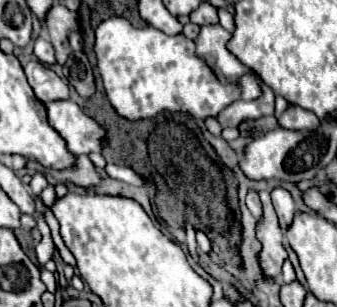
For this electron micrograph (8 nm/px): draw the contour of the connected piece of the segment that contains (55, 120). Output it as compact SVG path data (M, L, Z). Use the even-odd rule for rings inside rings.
M55 100L47 102L47 120L59 132L59 136L67 142L67 150L71 154L89 154L99 152L103 146L103 128L89 116L73 100Z

